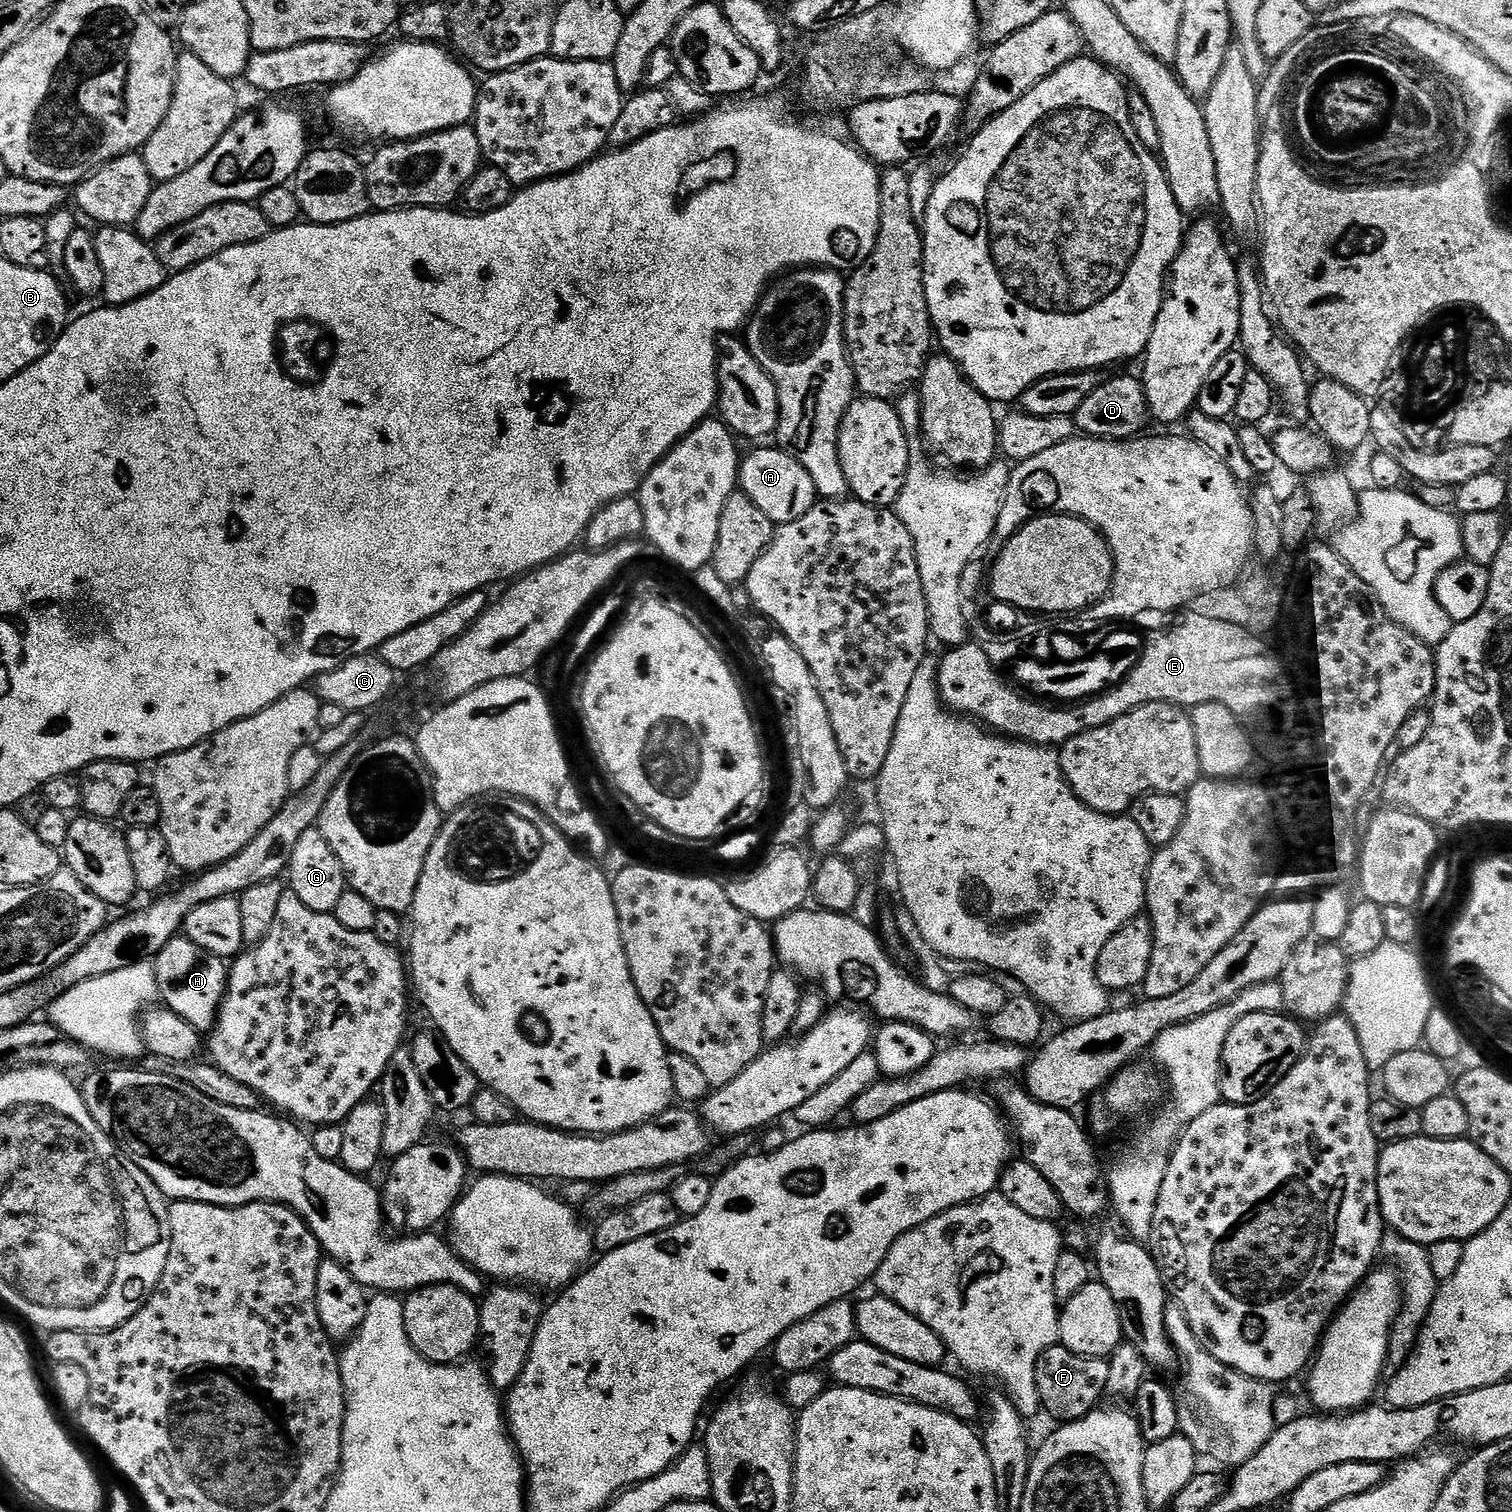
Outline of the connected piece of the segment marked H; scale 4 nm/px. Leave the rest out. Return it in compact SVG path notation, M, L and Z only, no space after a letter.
M181 934L166 942L166 946L154 958L154 967L156 990L163 1007L178 1014L178 1018L186 1018L186 1022L190 1022L190 1026L194 1026L197 1032L211 1032L216 1025L220 1003L224 1001L224 992L228 988L229 965L225 957L210 954L202 950L202 946L194 946L194 942Z

